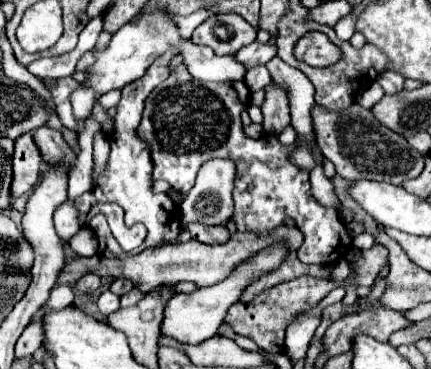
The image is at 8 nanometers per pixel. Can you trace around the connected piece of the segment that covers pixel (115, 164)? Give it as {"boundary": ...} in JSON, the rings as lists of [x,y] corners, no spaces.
{"boundary":[[[166,52],[160,60],[156,60],[148,72],[136,80],[130,82],[122,88],[122,100],[118,104],[118,112],[114,116],[116,120],[116,134],[114,140],[110,142],[110,162],[106,172],[98,178],[94,196],[100,204],[106,202],[116,202],[118,206],[124,208],[126,212],[126,222],[140,222],[146,226],[148,234],[144,240],[144,246],[152,246],[158,242],[168,242],[168,244],[178,244],[178,236],[180,236],[180,210],[178,206],[166,196],[166,194],[154,194],[152,192],[152,156],[150,156],[150,148],[148,144],[144,144],[144,140],[140,140],[136,136],[136,128],[142,120],[142,108],[144,108],[144,100],[146,96],[152,92],[152,88],[156,88],[160,82],[164,82],[168,78],[168,62],[174,58],[174,52]]]}

